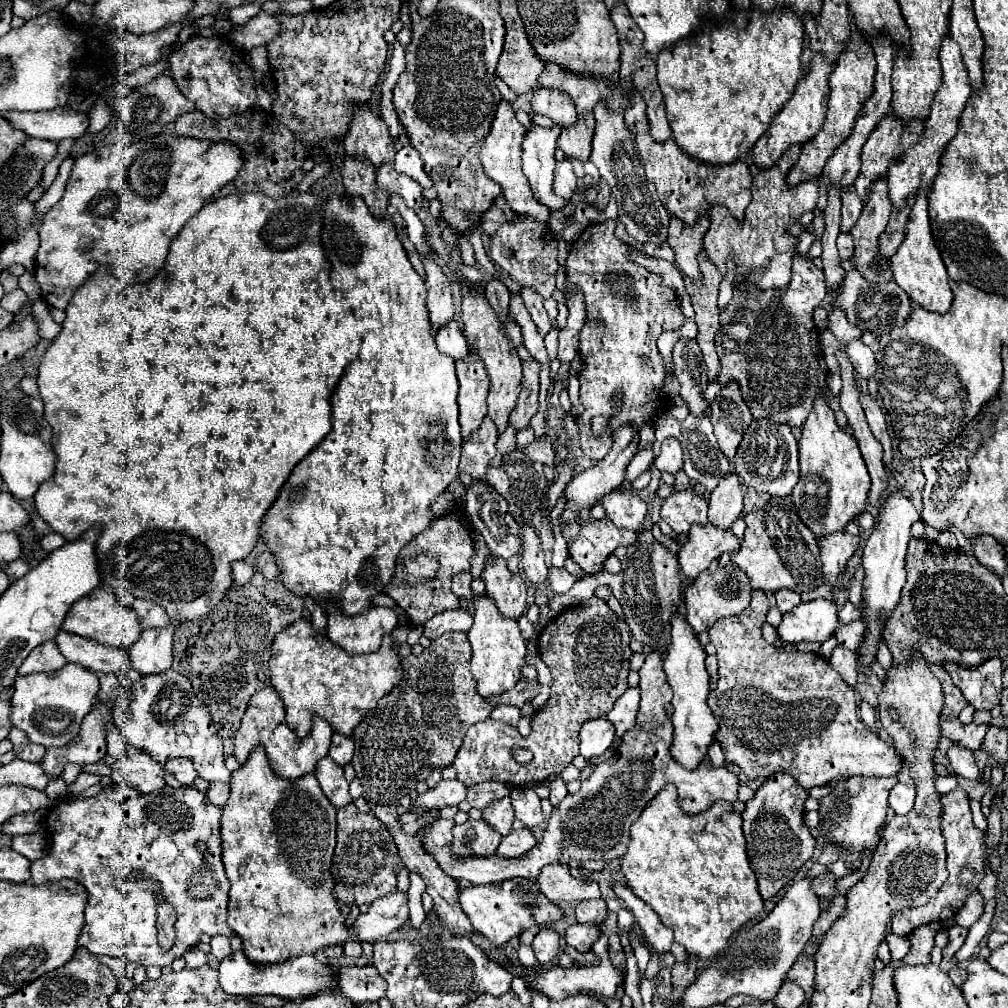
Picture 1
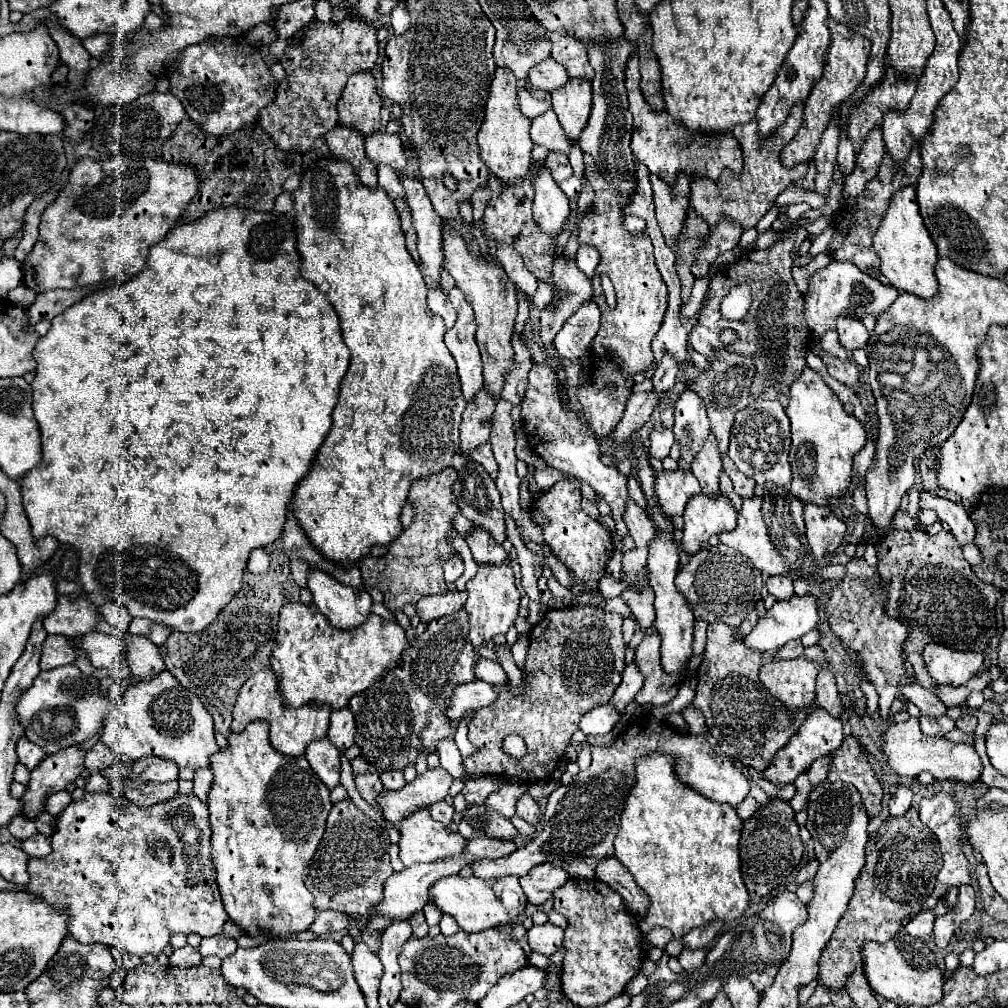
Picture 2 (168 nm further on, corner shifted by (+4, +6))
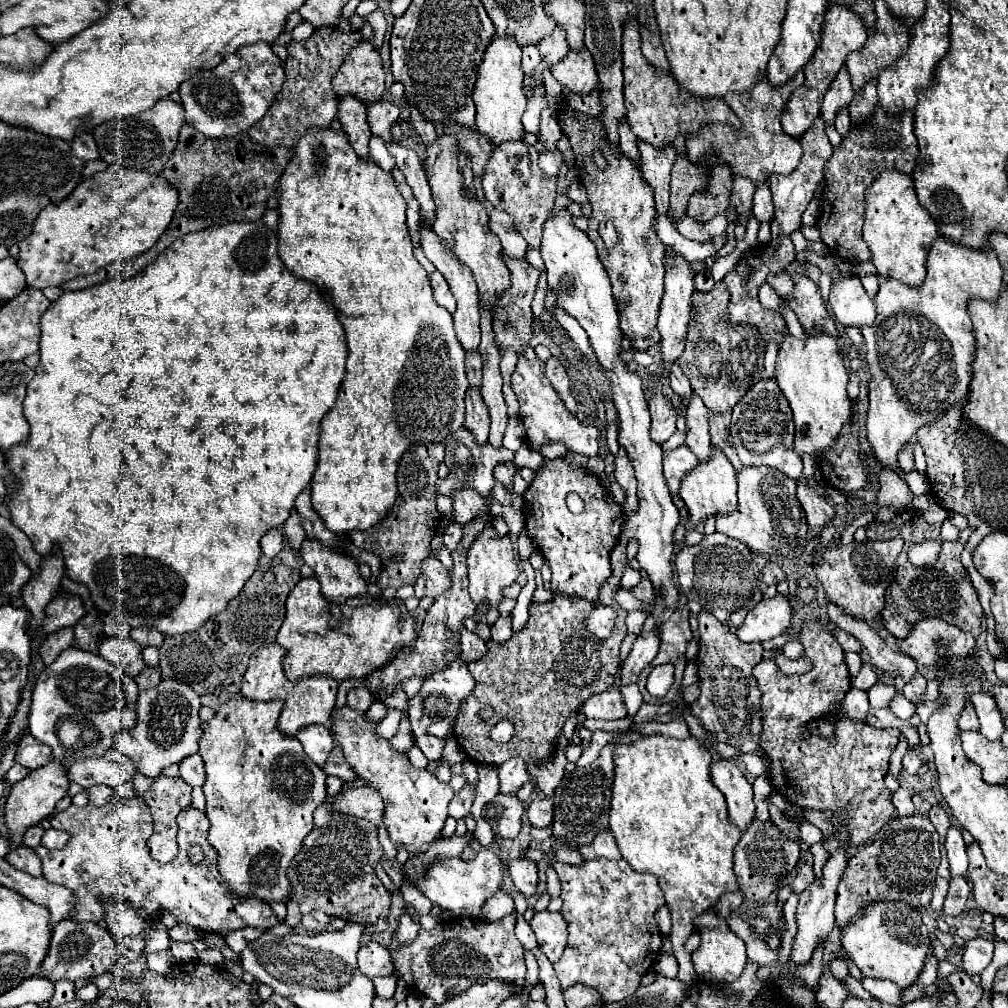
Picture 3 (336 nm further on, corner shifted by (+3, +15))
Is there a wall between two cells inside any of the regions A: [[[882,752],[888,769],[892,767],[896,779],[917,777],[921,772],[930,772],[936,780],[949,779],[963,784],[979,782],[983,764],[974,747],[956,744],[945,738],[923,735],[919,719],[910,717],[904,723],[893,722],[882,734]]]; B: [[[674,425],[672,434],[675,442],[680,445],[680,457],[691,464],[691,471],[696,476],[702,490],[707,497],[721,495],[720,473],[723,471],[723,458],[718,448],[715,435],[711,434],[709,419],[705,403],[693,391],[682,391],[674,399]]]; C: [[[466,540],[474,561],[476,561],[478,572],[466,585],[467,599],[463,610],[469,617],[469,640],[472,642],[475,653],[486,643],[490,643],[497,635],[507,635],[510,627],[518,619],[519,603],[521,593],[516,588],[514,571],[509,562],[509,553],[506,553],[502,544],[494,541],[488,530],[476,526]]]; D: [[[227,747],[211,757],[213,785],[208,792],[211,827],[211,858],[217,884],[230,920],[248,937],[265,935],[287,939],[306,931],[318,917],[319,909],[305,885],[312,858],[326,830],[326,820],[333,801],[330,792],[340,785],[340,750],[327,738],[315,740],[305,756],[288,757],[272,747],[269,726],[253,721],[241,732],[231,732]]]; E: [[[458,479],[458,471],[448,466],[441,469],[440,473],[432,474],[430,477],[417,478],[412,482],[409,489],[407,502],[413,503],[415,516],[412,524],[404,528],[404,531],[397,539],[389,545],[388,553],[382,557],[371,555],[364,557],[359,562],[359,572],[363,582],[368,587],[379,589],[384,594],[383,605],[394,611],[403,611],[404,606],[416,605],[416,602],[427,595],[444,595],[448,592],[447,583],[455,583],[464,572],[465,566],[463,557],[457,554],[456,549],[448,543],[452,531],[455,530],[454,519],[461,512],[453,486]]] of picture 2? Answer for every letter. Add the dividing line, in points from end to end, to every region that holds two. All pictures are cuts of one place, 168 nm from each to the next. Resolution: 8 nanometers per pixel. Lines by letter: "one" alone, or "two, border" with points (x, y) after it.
A: one
B: two, border (711, 434), (697, 451), (691, 464)
C: two, border (508, 562), (500, 565), (481, 564), (479, 566)
D: two, border (305, 756), (311, 770), (330, 790)
E: two, border (456, 554), (454, 553), (442, 566), (446, 584)

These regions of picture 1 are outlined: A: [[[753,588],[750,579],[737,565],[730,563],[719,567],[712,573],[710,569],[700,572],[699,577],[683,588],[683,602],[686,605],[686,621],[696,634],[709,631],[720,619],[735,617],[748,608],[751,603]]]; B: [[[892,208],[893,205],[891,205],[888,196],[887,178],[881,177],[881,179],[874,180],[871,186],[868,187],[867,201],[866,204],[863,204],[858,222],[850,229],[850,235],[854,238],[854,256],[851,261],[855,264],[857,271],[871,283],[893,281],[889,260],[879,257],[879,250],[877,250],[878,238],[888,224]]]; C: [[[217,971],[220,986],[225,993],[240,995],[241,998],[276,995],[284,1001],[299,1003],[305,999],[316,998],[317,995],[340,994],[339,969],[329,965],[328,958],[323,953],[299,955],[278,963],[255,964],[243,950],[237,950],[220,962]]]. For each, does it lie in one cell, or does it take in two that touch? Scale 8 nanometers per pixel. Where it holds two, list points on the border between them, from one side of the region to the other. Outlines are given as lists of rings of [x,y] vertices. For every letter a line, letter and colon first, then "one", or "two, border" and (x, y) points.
A: one
B: one
C: one

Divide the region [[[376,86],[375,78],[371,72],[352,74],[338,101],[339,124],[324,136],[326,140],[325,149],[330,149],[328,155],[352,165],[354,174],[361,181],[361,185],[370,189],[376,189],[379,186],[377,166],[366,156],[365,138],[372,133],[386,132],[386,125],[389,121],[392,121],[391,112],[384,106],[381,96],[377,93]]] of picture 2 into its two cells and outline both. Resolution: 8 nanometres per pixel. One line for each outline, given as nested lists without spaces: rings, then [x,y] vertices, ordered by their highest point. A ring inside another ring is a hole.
[[[371,72],[352,74],[338,101],[339,124],[362,134],[364,138],[372,133],[386,132],[386,125],[392,121],[391,112],[384,106],[376,86],[375,78]]]
[[[338,124],[324,136],[325,149],[330,149],[330,157],[348,162],[361,185],[370,189],[379,188],[377,166],[368,159],[365,152],[365,138],[362,134]]]

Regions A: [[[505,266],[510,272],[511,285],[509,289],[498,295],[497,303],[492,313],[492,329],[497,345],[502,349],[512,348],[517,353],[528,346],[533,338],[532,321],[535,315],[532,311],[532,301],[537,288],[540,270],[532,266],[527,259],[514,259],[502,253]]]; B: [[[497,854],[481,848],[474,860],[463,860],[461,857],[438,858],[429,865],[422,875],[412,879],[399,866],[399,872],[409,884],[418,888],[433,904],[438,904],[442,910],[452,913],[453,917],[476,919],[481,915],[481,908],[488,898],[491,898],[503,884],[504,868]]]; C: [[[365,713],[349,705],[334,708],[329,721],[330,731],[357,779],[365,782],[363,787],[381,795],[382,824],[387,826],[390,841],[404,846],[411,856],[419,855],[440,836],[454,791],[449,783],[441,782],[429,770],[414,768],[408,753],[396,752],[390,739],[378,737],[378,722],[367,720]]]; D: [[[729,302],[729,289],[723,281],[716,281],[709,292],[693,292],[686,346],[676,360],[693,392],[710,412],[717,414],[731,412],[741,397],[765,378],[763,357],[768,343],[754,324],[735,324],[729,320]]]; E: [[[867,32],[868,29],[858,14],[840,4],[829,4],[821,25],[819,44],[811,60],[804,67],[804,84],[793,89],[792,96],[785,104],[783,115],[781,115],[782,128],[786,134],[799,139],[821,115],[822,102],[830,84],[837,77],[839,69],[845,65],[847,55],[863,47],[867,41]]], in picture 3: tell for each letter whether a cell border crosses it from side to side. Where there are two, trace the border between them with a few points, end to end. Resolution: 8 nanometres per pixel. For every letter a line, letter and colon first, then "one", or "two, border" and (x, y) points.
A: one
B: one
C: one
D: one
E: one

